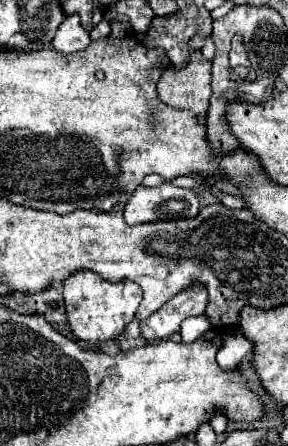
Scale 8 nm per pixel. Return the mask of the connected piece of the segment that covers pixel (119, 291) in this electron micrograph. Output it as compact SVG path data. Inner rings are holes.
M79 270L67 278L63 282L63 296L71 332L77 340L87 344L105 344L121 336L125 326L135 318L137 306L141 302L141 290L135 282L113 284L89 270Z

